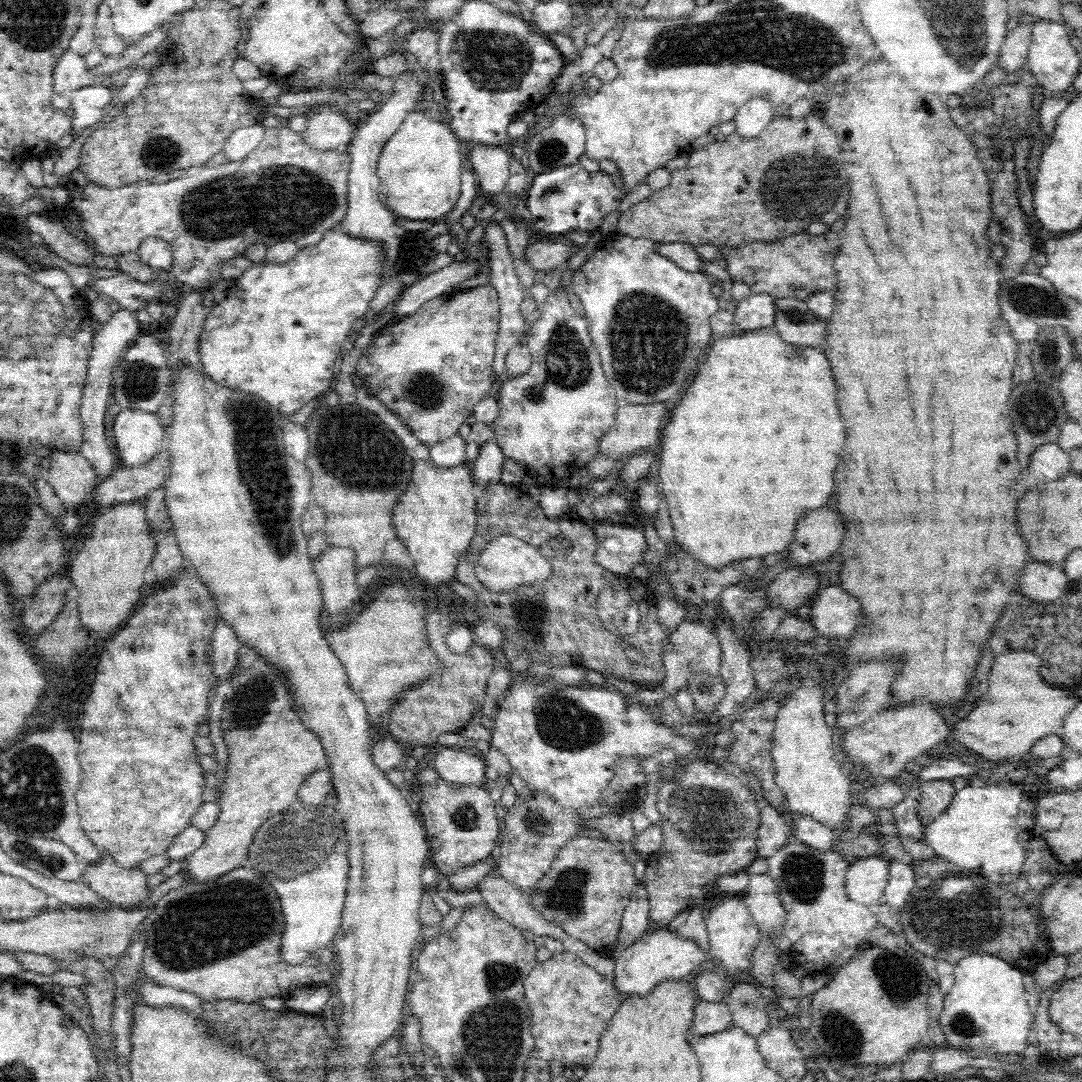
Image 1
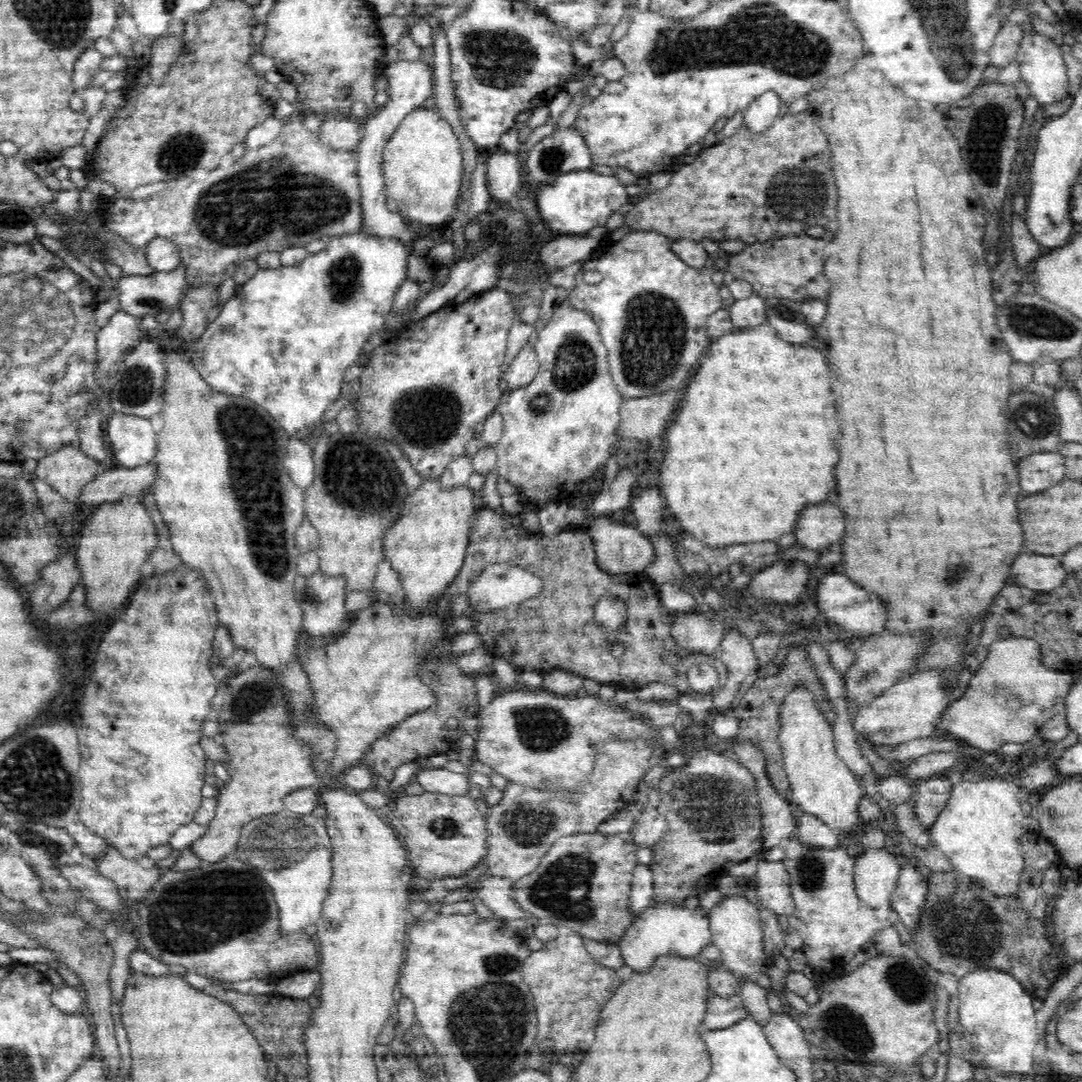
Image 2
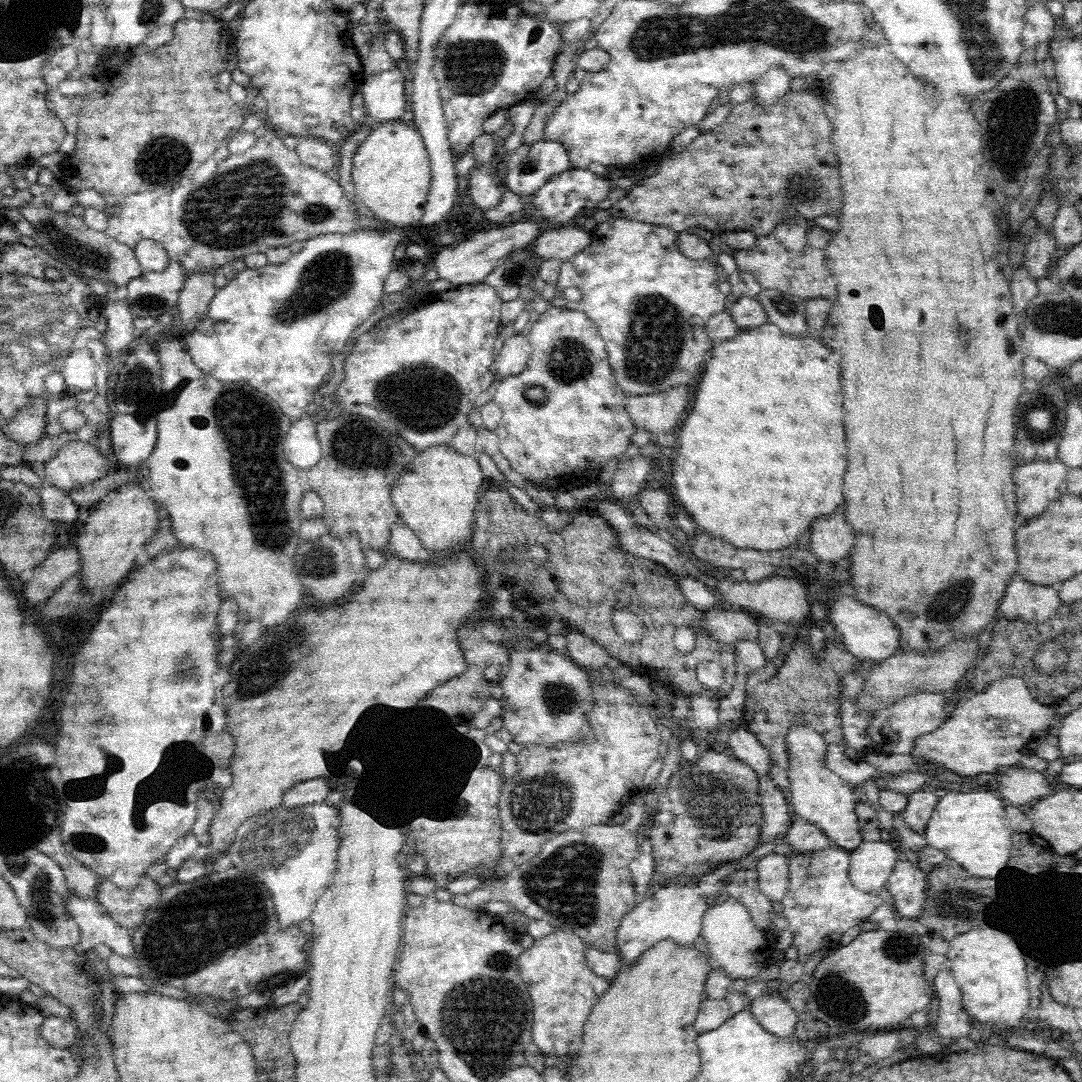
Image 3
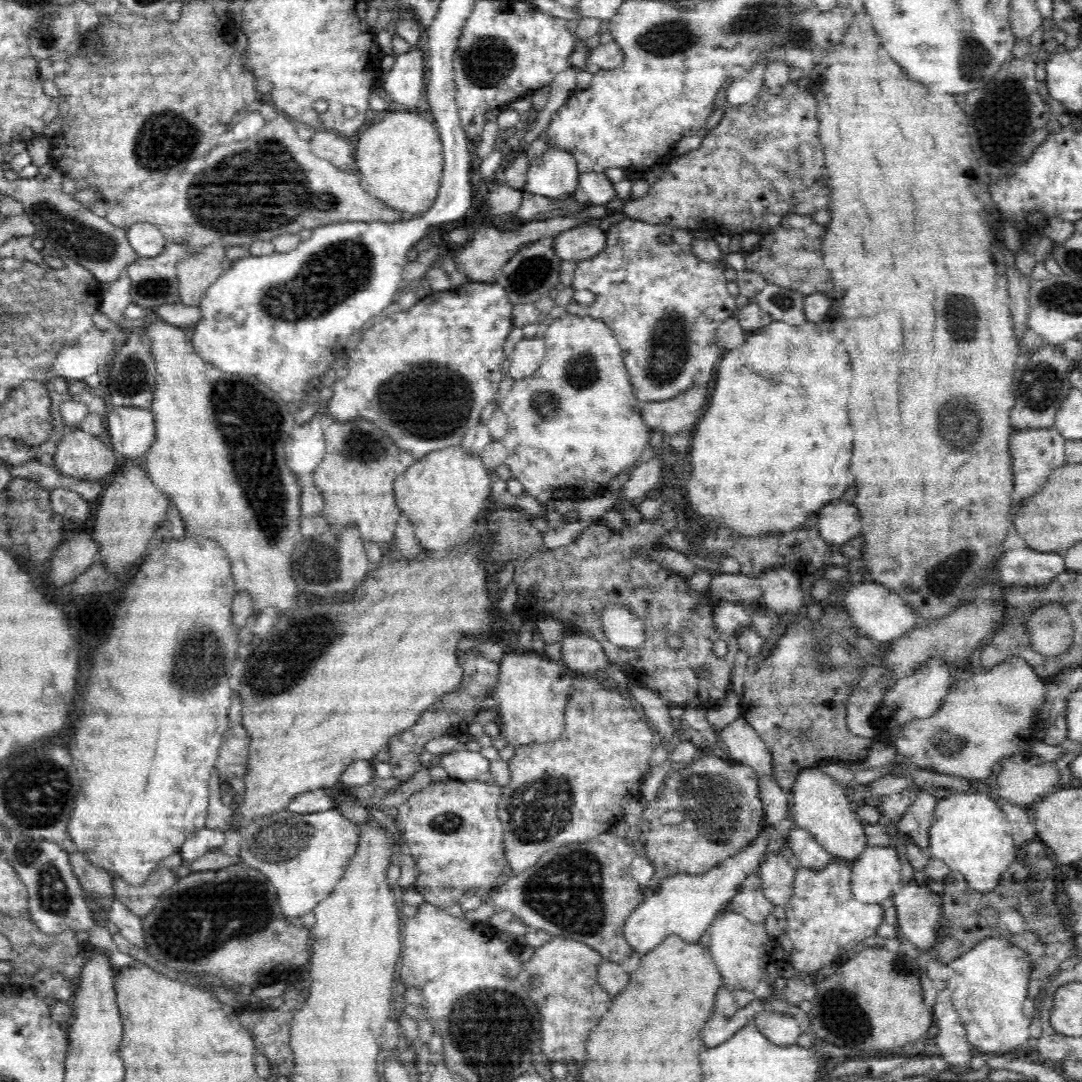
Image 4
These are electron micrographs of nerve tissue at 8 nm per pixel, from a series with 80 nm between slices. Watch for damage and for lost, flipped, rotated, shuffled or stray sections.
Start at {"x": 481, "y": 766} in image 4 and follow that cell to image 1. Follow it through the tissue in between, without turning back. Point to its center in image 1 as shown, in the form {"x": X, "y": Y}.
{"x": 453, "y": 765}

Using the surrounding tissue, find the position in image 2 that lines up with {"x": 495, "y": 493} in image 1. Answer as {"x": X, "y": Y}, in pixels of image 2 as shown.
{"x": 491, "y": 520}

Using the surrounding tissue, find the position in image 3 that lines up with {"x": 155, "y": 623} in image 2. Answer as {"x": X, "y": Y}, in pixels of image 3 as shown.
{"x": 144, "y": 621}

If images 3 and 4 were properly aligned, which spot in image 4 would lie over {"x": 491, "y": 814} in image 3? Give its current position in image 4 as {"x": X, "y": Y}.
{"x": 487, "y": 829}

